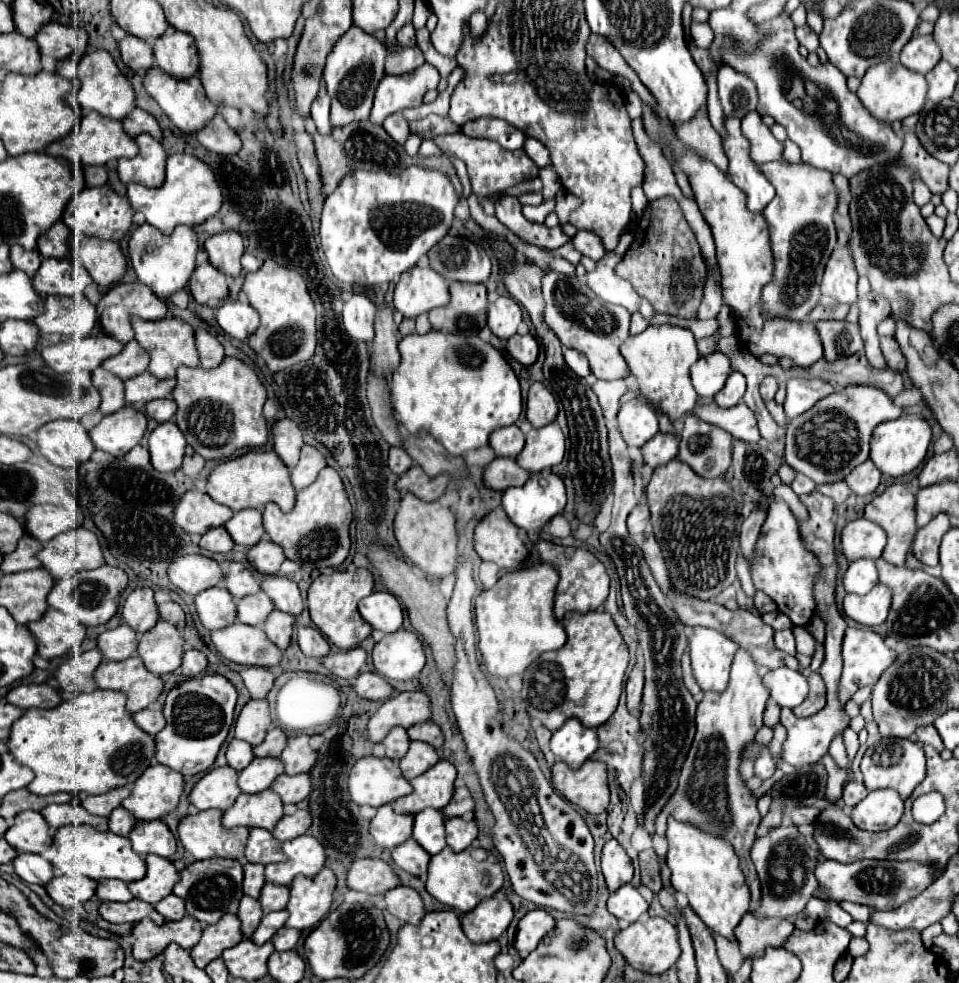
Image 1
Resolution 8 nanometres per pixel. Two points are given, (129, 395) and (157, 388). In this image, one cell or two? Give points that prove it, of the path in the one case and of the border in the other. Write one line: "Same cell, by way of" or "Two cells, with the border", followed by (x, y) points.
Same cell, by way of (143, 392)

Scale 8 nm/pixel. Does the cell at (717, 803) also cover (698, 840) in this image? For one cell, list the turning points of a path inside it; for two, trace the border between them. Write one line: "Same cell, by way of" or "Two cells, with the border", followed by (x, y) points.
Two cells, with the border (667, 821), (669, 816), (674, 816), (680, 821), (697, 825), (701, 830), (714, 833), (715, 836), (723, 837), (723, 840), (733, 845), (742, 873)

